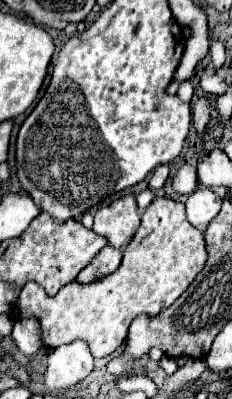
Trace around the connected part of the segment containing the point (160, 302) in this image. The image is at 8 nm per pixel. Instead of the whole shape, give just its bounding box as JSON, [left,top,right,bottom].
[16,197,206,359]

